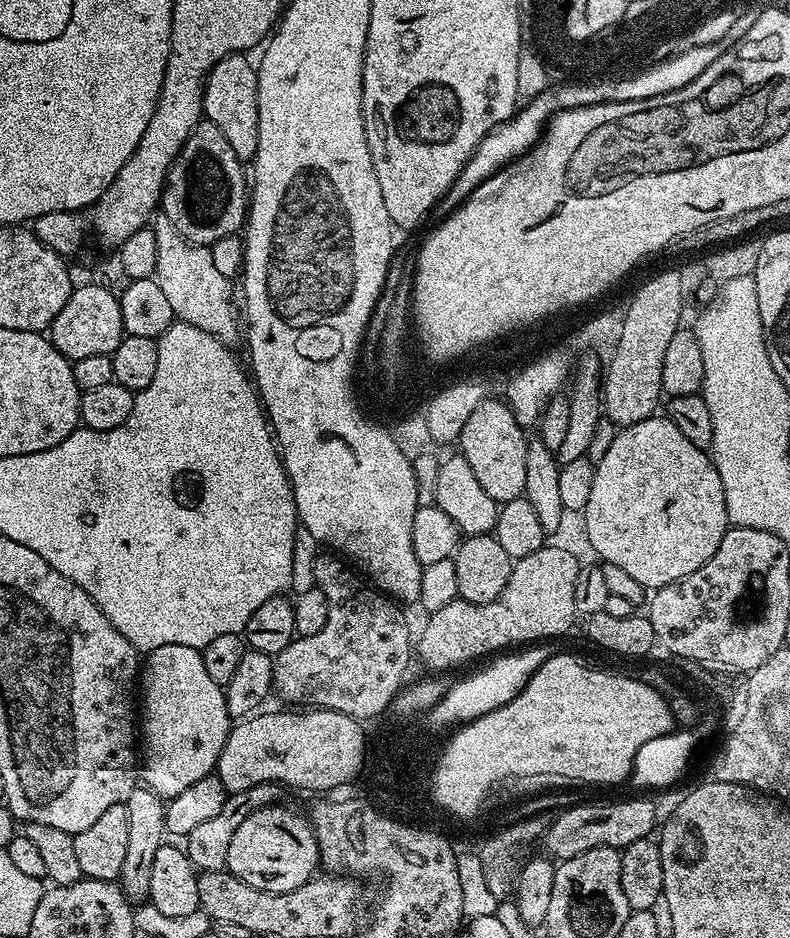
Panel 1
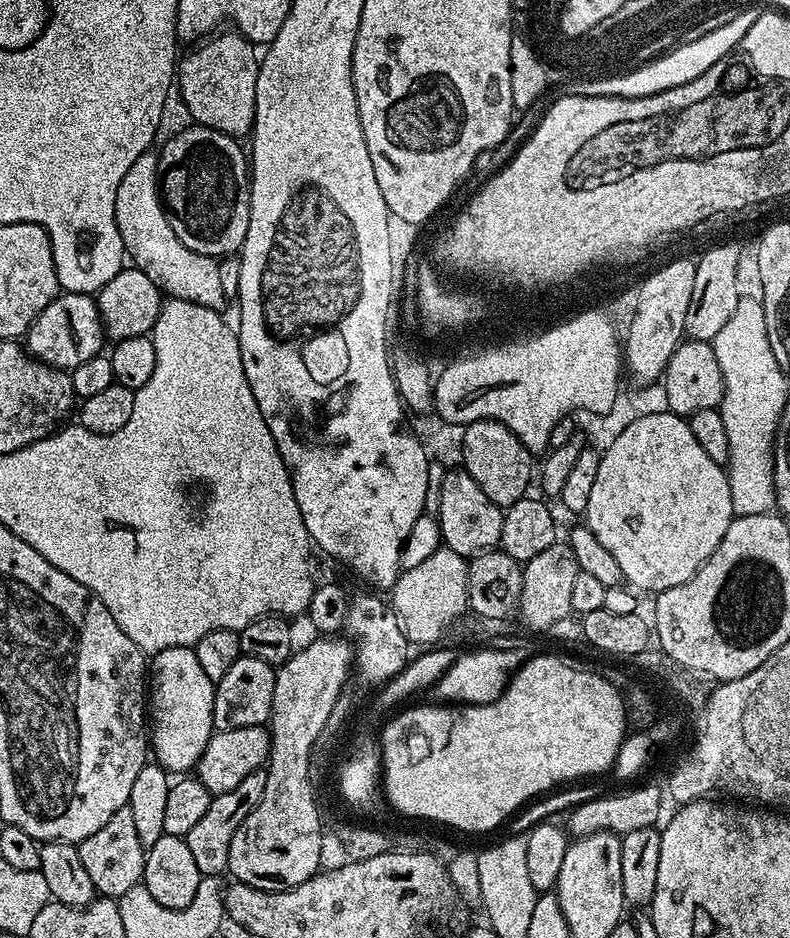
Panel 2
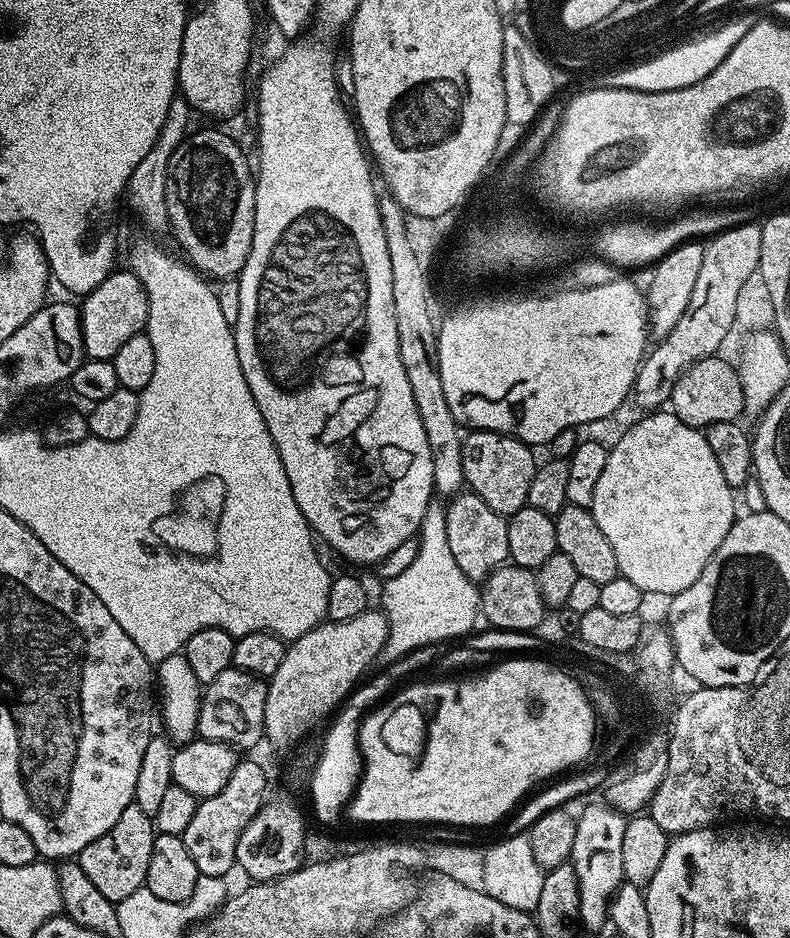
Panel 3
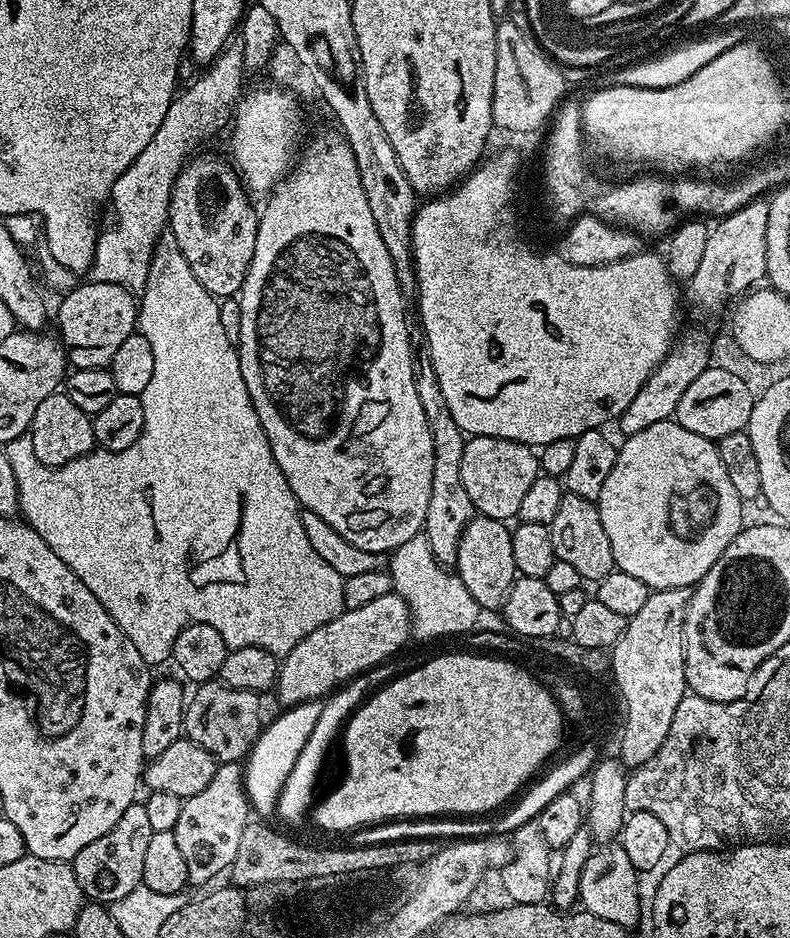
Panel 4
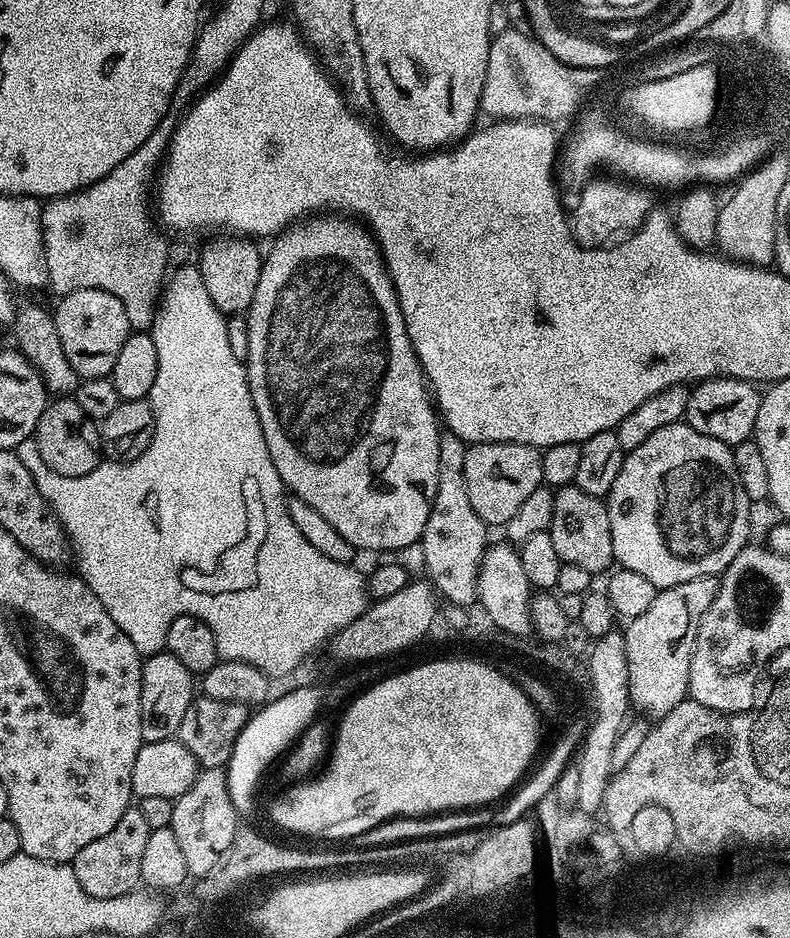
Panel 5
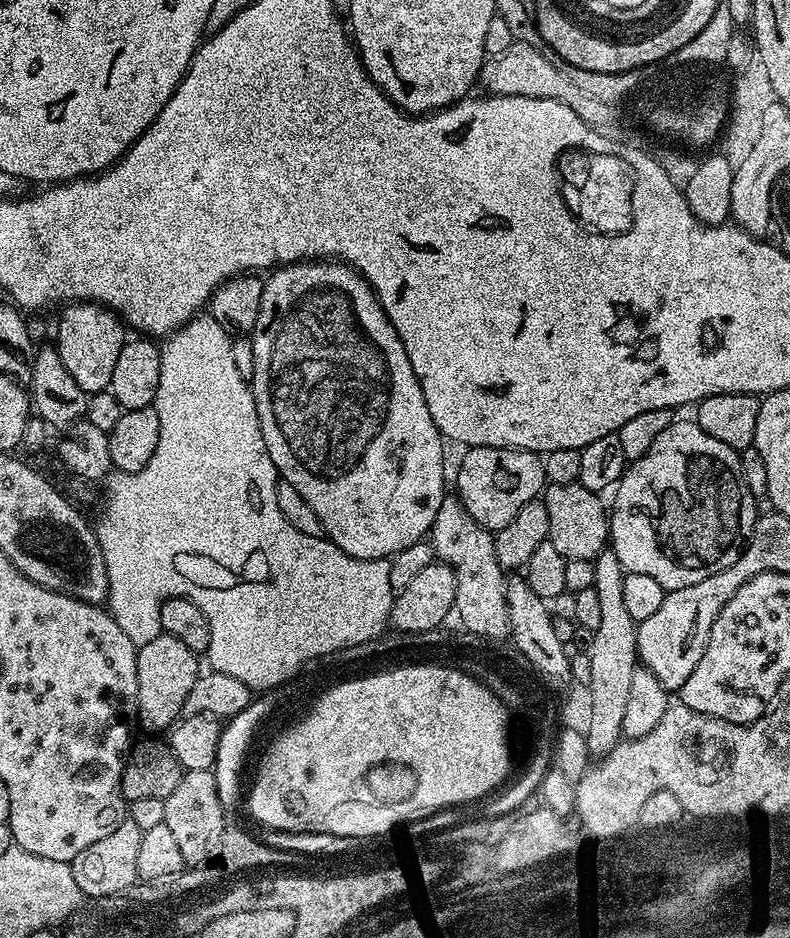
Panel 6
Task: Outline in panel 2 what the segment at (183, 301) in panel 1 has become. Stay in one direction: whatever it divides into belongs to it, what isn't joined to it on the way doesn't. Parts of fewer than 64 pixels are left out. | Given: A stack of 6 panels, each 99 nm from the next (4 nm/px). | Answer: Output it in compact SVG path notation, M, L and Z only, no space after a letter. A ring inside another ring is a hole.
M143 152L130 166L115 199L115 220L122 235L125 253L131 263L144 273L161 291L173 299L194 302L207 308L221 309L226 299L218 275L218 262L186 247L170 226L159 188L159 153Z

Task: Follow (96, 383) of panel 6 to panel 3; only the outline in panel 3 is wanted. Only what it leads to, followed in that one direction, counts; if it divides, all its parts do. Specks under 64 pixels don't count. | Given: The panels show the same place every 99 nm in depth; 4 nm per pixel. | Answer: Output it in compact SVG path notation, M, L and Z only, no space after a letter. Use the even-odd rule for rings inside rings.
M114 270L79 305L84 354L90 360L110 360L130 338L148 327L148 295L142 282L130 270Z

